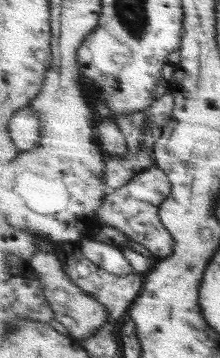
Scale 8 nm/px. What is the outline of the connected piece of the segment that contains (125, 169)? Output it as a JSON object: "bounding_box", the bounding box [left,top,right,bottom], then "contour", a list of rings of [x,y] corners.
{"bounding_box":[104,152,157,194],"contour":[[[130,152],[120,158],[109,158],[106,162],[104,180],[106,180],[106,192],[113,194],[126,187],[136,175],[157,165],[154,155],[136,154]]]}

